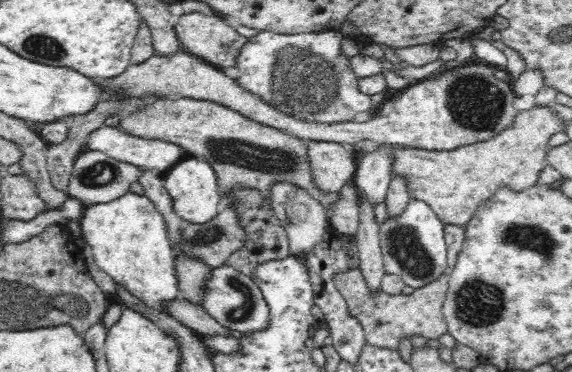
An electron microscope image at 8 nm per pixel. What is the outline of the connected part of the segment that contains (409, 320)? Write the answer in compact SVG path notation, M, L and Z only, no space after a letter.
M360 270L338 273L335 276L335 283L336 289L342 293L348 303L350 314L363 326L366 342L382 348L398 348L402 336L410 338L414 334L420 334L424 338L438 338L440 334L446 334L447 324L441 310L449 288L448 277L449 271L446 271L434 282L416 289L410 296L404 294L389 296L382 291L376 296L371 296Z

